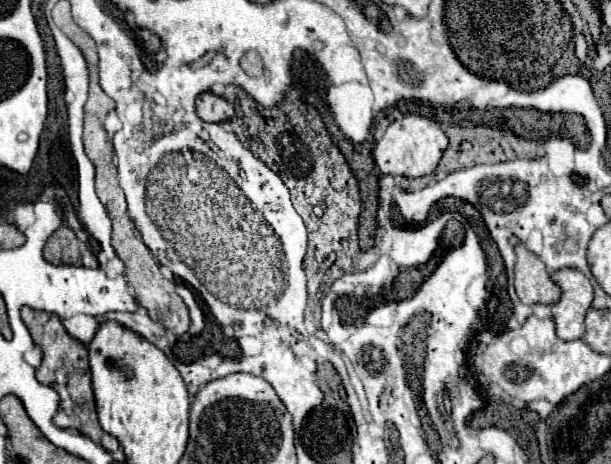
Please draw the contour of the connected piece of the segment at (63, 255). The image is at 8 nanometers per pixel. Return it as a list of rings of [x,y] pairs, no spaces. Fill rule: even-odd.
[[[62,223],[58,231],[46,241],[44,247],[44,259],[54,265],[80,265],[80,253],[78,253],[78,239],[74,231],[66,231],[68,225]]]

